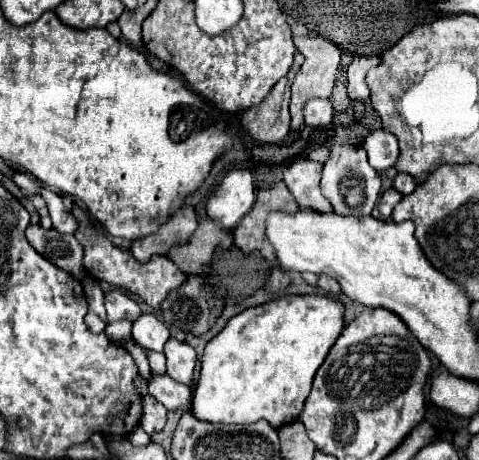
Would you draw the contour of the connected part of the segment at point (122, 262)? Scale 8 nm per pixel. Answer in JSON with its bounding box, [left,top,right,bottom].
[76,226,186,310]

